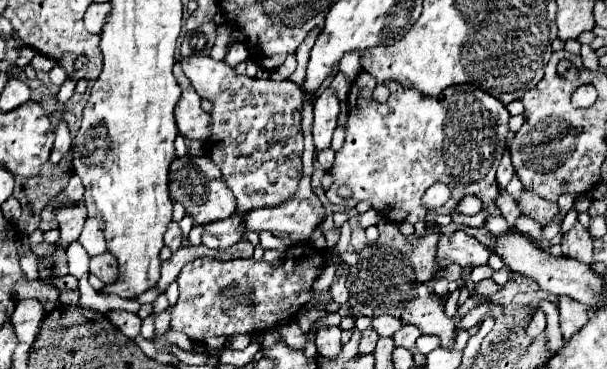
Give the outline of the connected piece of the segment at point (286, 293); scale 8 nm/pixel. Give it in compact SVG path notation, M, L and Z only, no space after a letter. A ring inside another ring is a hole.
M312 251L308 257L298 259L294 255L286 257L286 261L280 267L274 267L270 263L266 263L264 259L198 259L198 261L190 261L182 267L180 275L178 275L178 285L180 285L180 297L178 303L172 307L172 329L186 333L194 343L202 343L208 349L218 349L222 347L232 335L238 333L264 333L268 329L272 329L274 325L278 325L284 319L292 319L296 317L296 313L308 305L312 299L320 299L322 303L330 301L330 291L316 295L312 291L312 283L318 279L318 275L322 273L320 269L324 267L324 257L322 253ZM248 289L254 289L254 299L256 305L250 307L248 301Z

